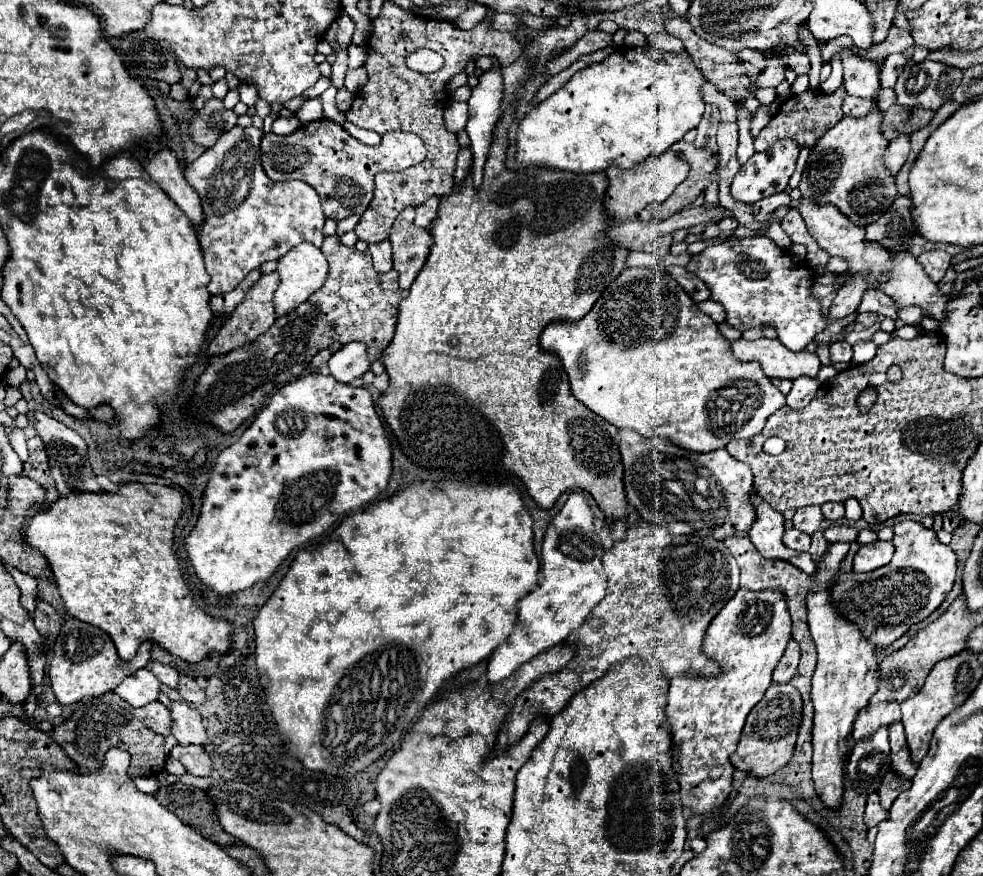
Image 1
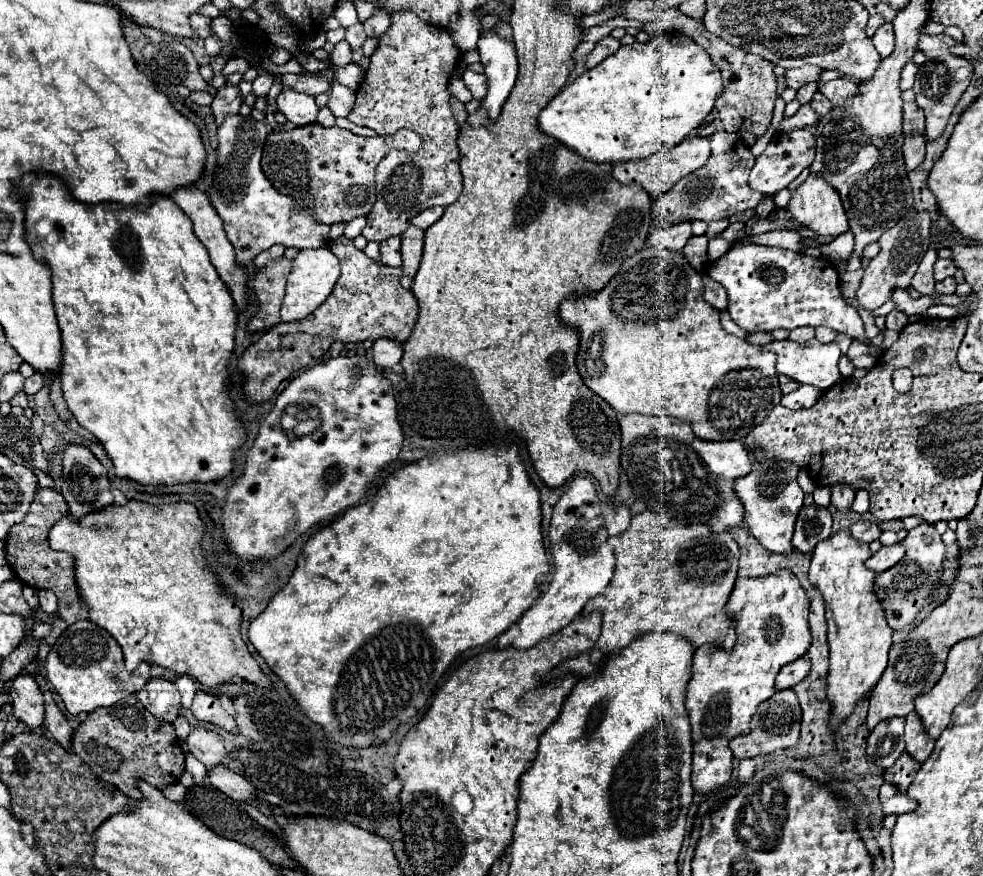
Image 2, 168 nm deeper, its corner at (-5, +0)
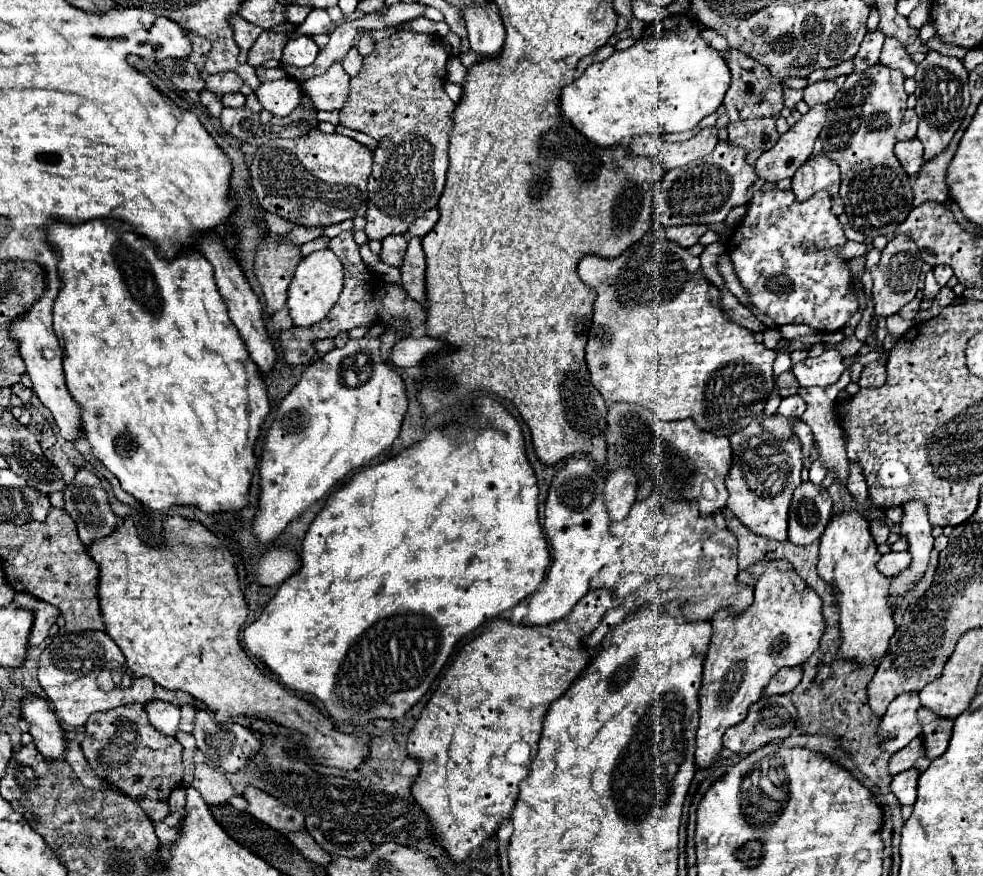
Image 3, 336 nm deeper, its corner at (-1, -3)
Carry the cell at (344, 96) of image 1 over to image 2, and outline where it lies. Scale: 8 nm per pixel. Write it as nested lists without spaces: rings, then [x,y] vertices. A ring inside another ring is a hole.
[[[336,82],[326,106],[332,110],[334,116],[348,116],[350,108],[354,106],[354,90]]]

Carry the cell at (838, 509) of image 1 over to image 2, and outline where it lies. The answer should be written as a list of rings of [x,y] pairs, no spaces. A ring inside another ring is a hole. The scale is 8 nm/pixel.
[[[836,484],[836,488],[832,488],[832,506],[836,506],[838,510],[848,510],[854,502],[854,488],[848,488],[848,484]]]

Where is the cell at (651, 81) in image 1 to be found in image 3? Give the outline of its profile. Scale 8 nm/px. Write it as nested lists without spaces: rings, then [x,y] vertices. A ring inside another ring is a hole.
[[[680,17],[674,25],[662,29],[662,35],[642,37],[626,51],[614,51],[606,61],[592,63],[582,77],[574,79],[560,95],[560,115],[578,133],[598,147],[610,149],[624,145],[624,139],[636,135],[670,135],[694,129],[706,115],[714,113],[730,87],[730,71],[724,57],[712,49],[700,35],[702,25],[696,19]]]

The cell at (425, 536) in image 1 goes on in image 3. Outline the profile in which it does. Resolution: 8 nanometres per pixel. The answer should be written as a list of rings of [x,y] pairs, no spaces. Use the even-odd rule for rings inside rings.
[[[488,397],[478,401],[478,413],[490,415],[490,429],[468,429],[460,439],[454,439],[454,435],[446,435],[442,429],[436,429],[424,441],[404,449],[398,457],[358,471],[342,489],[332,493],[326,507],[318,513],[302,541],[300,569],[280,585],[278,593],[270,599],[262,615],[244,629],[246,649],[262,663],[266,663],[278,675],[278,681],[288,689],[318,697],[334,723],[358,725],[370,723],[374,717],[404,717],[404,713],[410,711],[422,699],[422,695],[426,695],[436,675],[448,661],[454,645],[464,635],[472,633],[484,621],[500,617],[504,611],[516,607],[522,599],[536,593],[546,577],[550,553],[538,521],[538,485],[524,453],[524,437],[520,425],[510,413],[506,413]]]

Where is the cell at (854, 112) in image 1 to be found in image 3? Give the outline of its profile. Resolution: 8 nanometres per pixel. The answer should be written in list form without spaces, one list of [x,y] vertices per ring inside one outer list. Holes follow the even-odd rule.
[[[818,81],[818,83],[812,83],[804,89],[804,101],[814,107],[814,105],[820,105],[820,103],[828,103],[834,99],[834,95],[838,93],[838,87],[834,81]]]

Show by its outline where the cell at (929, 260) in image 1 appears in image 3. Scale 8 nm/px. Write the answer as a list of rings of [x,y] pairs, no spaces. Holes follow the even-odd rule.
[[[936,265],[934,267],[934,277],[936,277],[936,281],[938,281],[940,287],[944,287],[950,281],[952,275],[954,275],[952,267],[948,267],[948,265]]]

